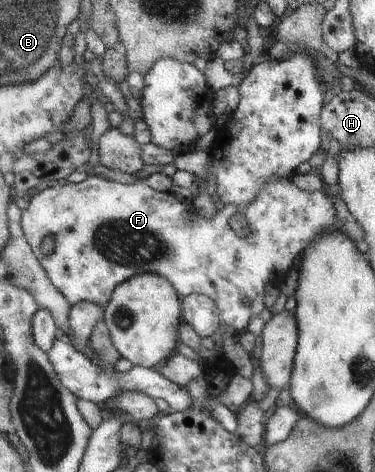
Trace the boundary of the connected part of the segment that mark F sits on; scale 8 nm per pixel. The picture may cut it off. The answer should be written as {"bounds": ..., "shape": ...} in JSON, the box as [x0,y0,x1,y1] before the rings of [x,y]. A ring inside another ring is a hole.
{"bounds":[21,173,342,389],"shape":[[[90,173],[82,183],[57,183],[39,192],[32,192],[30,205],[22,211],[21,223],[25,240],[38,263],[42,265],[46,277],[71,306],[79,304],[80,301],[105,306],[120,284],[140,273],[161,275],[175,287],[180,297],[200,294],[212,299],[218,307],[220,318],[220,327],[212,335],[216,343],[212,350],[216,356],[196,361],[176,353],[165,361],[161,373],[168,381],[176,383],[182,389],[188,389],[188,385],[196,379],[204,379],[207,387],[212,389],[212,379],[216,375],[231,378],[237,374],[224,354],[222,336],[228,329],[231,329],[235,336],[245,333],[250,319],[254,315],[260,315],[264,307],[266,283],[274,277],[280,279],[286,269],[291,269],[292,261],[302,251],[307,251],[308,245],[312,245],[316,237],[320,237],[322,233],[338,231],[342,227],[342,221],[336,219],[332,205],[334,203],[326,199],[323,190],[304,191],[292,181],[282,179],[266,183],[250,205],[242,207],[226,204],[223,209],[217,210],[214,216],[205,218],[194,209],[192,202],[182,203],[170,191],[160,193],[149,187],[147,180],[124,184]],[[234,212],[242,212],[246,217],[248,235],[242,237],[232,231],[230,217]],[[46,237],[54,239],[54,251],[50,255],[44,255],[40,248]]]}

